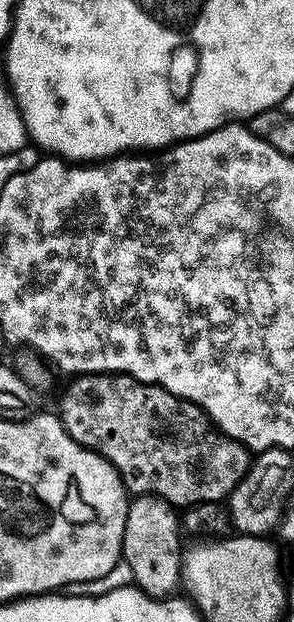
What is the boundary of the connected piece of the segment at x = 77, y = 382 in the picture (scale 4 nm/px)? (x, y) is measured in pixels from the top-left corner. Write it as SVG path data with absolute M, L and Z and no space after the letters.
M95 373L93 375L80 375L71 378L71 383L67 385L66 392L62 395L62 411L60 418L64 429L71 435L77 443L100 453L110 462L120 474L126 486L127 492L131 496L136 495L159 495L162 499L168 500L176 509L187 509L197 506L199 503L222 503L229 500L230 495L236 489L236 485L246 476L252 462L252 452L249 447L244 446L240 441L228 435L222 434L214 426L209 415L202 408L197 407L192 401L176 397L168 393L168 389L158 386L156 383L141 383L138 379L133 379L130 375L120 375L117 373Z

